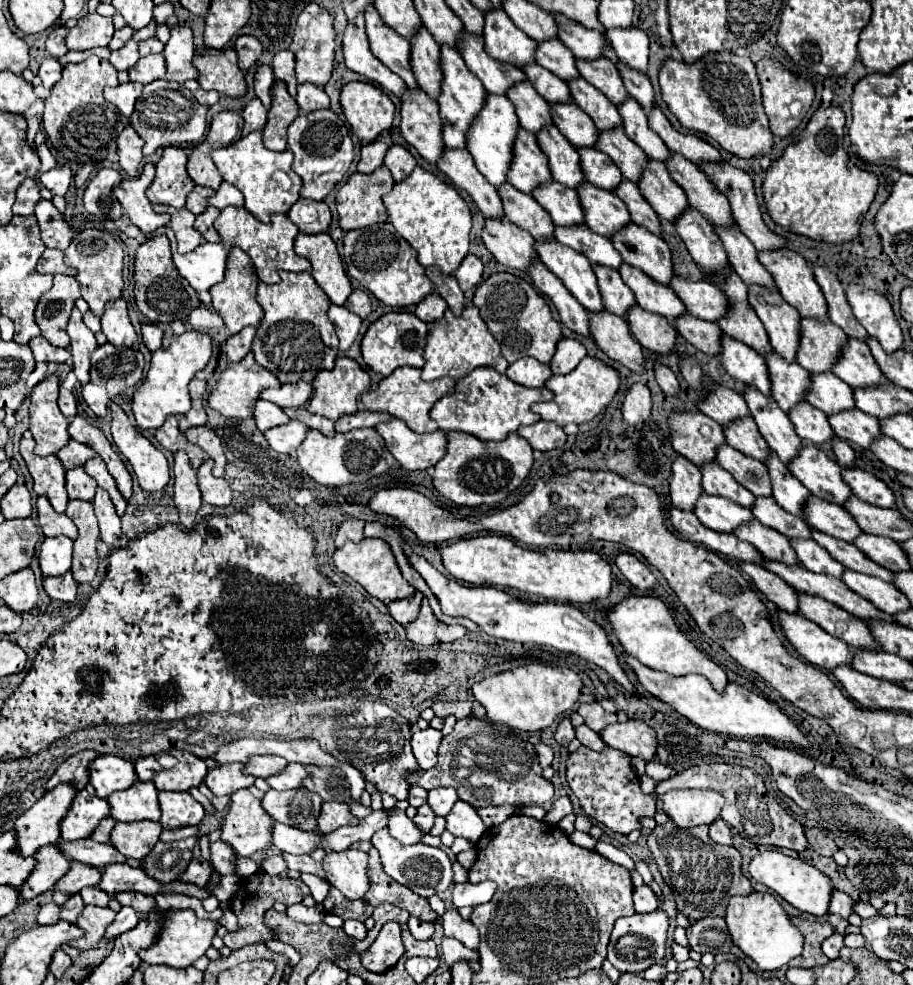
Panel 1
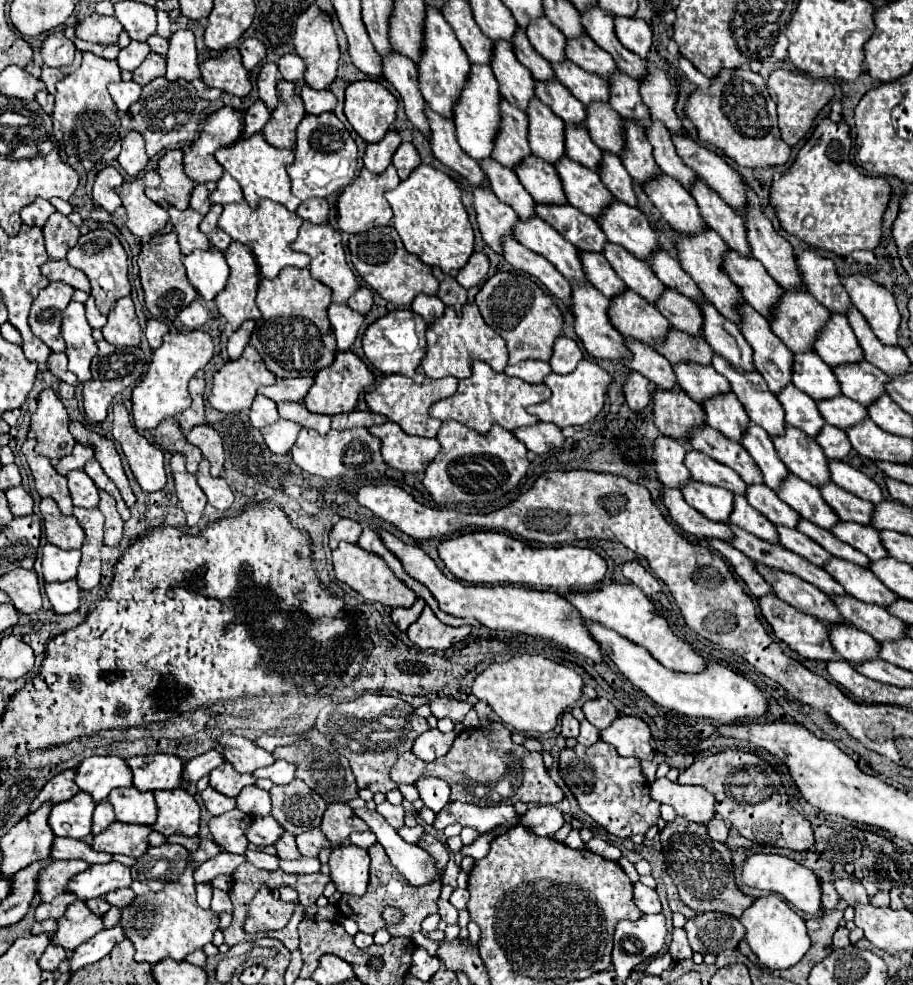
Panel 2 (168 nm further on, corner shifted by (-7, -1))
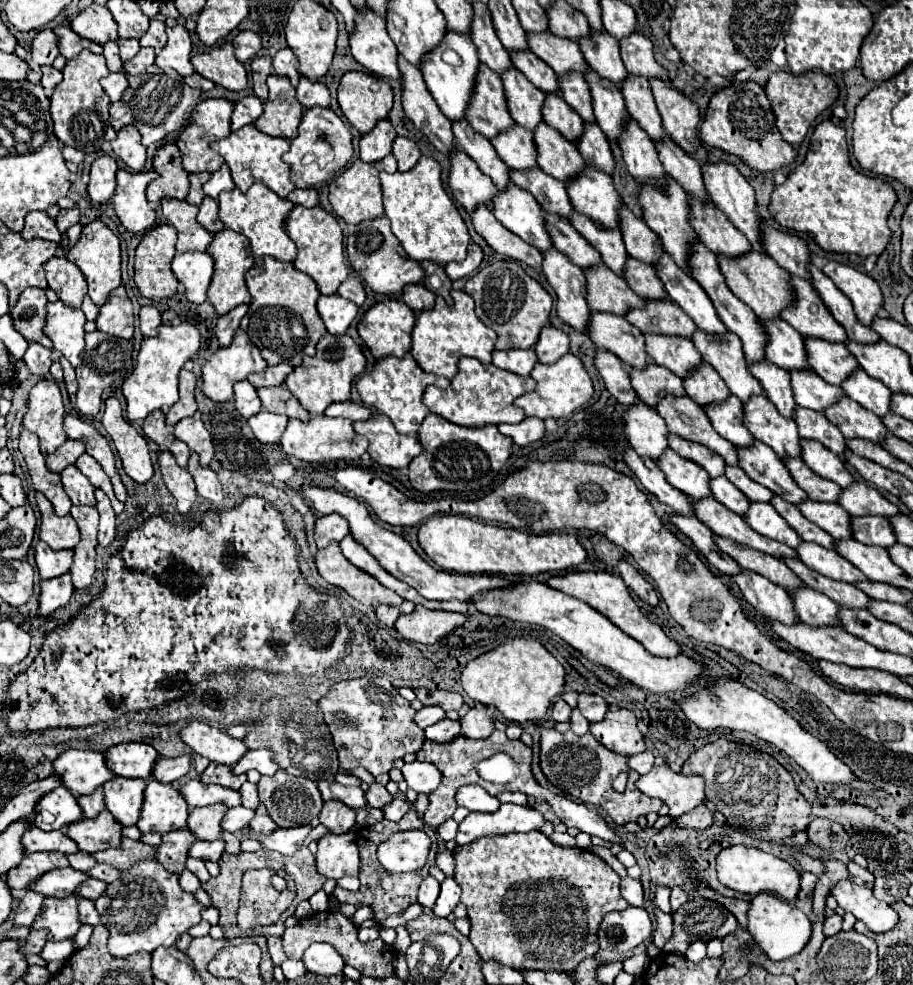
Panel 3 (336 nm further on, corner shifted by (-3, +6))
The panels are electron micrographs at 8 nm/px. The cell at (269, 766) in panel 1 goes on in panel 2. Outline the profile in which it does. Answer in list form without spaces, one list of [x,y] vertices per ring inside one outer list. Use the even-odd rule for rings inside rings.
[[[221,736],[219,746],[223,750],[225,760],[231,762],[239,774],[253,774],[257,768],[265,768],[275,762],[271,752],[259,748],[255,742],[243,736]]]

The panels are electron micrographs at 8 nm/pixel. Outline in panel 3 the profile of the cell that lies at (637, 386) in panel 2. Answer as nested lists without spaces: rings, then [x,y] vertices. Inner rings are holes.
[[[597,349],[593,363],[595,363],[595,369],[599,371],[599,375],[603,377],[607,391],[621,405],[631,405],[633,401],[637,401],[637,393],[631,387],[629,373],[623,369],[621,361],[613,353],[609,353],[605,349]]]

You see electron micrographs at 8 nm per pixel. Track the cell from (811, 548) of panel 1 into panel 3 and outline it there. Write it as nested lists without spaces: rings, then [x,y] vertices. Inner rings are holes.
[[[749,501],[749,509],[743,519],[753,531],[761,533],[767,539],[785,543],[789,547],[797,547],[801,543],[801,537],[797,537],[797,533],[787,525],[787,521],[783,521],[783,517],[767,503]]]

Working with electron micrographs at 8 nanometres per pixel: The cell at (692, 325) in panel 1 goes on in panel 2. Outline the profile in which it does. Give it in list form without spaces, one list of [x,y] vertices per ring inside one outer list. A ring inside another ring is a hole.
[[[669,288],[663,292],[655,306],[675,330],[687,332],[691,336],[703,336],[703,312],[687,296]]]

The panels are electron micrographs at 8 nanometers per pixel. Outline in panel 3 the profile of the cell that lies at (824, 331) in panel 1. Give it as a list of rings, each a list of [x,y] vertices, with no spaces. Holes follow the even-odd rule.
[[[751,249],[751,253],[747,253],[747,257],[739,257],[739,261],[729,261],[729,257],[717,257],[717,261],[731,293],[749,305],[757,317],[775,319],[793,301],[789,273],[781,269],[769,255]]]

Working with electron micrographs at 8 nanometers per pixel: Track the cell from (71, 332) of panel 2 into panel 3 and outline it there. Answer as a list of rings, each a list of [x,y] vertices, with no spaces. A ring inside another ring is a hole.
[[[61,301],[47,303],[47,319],[43,333],[53,341],[53,349],[59,351],[73,367],[81,365],[81,351],[85,347],[85,315],[81,309],[71,309]]]

